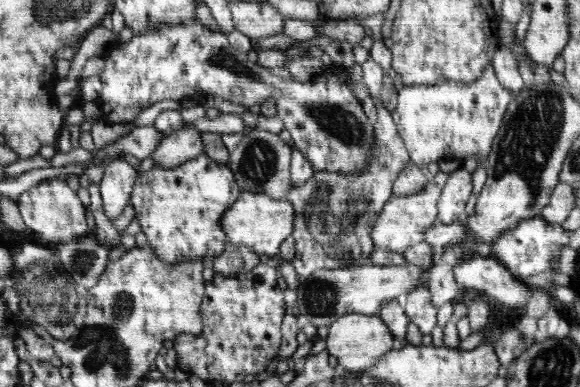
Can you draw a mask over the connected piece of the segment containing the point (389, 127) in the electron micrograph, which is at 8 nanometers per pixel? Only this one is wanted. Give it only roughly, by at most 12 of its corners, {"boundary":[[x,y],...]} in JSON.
{"boundary":[[381,103],[367,166],[286,194],[292,264],[371,264],[370,235],[411,160]]}

